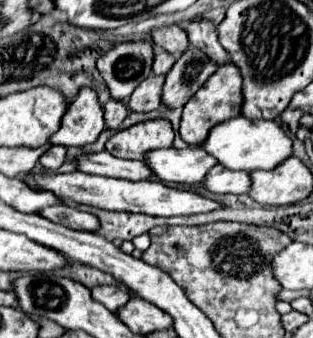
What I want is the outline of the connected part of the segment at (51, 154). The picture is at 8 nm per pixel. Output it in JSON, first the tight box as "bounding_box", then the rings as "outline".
{"bounding_box":[40,145,66,169],"outline":[[[52,145],[52,147],[40,157],[40,165],[42,165],[44,169],[58,169],[64,161],[66,161],[66,149],[62,149],[60,145]]]}

